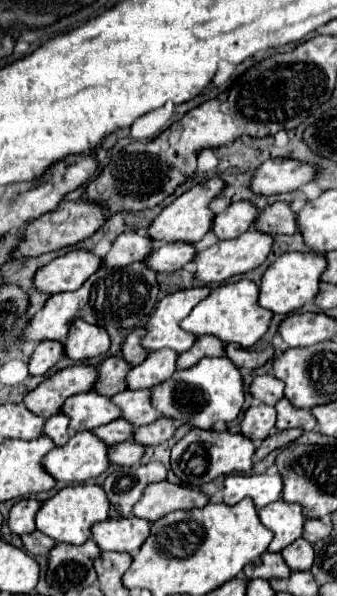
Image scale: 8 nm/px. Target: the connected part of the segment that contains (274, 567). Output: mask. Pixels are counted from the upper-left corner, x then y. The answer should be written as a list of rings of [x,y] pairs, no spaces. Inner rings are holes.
[[[266,552],[262,556],[262,564],[260,566],[246,566],[244,568],[244,574],[246,574],[248,580],[252,580],[252,578],[264,578],[264,580],[270,580],[270,578],[286,578],[286,576],[290,576],[290,568],[282,560],[280,554]]]

